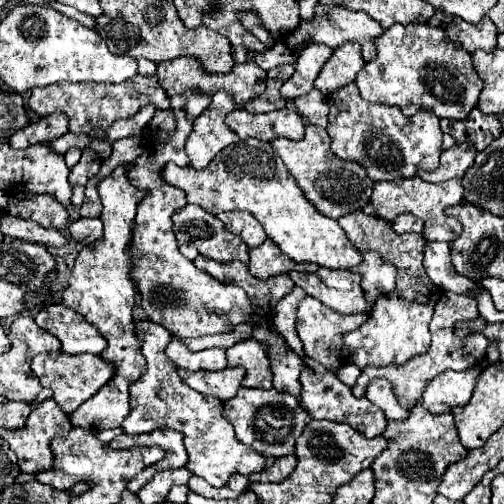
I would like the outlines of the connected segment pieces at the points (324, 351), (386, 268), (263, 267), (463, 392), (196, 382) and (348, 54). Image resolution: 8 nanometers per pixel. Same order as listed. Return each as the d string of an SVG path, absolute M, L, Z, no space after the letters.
M305 296L299 302L299 308L297 308L297 332L299 332L299 338L301 338L303 346L305 346L307 356L317 360L327 370L333 372L333 370L337 370L341 366L341 354L331 354L331 352L341 350L343 332L359 328L367 318L369 318L369 314L339 314L339 312L323 306L319 300L315 300L311 296Z
M365 252L363 254L363 262L355 268L351 268L353 272L363 274L363 290L365 296L371 304L375 304L375 300L387 292L395 290L395 274L397 270L391 264L385 264L383 260L379 260L377 252Z
M265 240L261 246L251 248L249 250L251 262L249 262L249 272L261 280L269 278L269 276L277 276L281 272L317 272L319 266L317 264L295 264L293 260L287 260L287 256L283 256L283 252L279 252L279 246L273 240Z
M473 366L465 372L455 370L441 372L439 376L427 382L417 404L421 404L431 414L447 414L455 406L469 404L479 372L481 366Z
M225 368L219 372L189 372L179 370L181 382L185 382L189 388L201 392L201 394L213 394L219 396L223 402L237 394L241 388L241 380L245 378L243 368Z
M345 42L333 50L333 56L321 68L315 80L315 88L319 88L325 96L329 96L341 86L355 82L357 72L363 66L365 66L365 60L361 56L361 46L357 42Z

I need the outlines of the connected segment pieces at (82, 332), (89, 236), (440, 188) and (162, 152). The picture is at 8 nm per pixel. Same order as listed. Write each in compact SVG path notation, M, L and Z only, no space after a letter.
M49 304L39 310L35 316L39 328L51 332L61 340L61 352L67 354L101 354L107 346L107 340L91 322L85 320L79 312L63 306L63 304Z
M99 218L73 220L67 230L79 244L91 244L103 236L103 224Z
M419 176L413 178L397 178L391 182L375 182L371 204L375 206L375 214L383 220L395 220L395 216L403 212L411 212L415 216L421 216L425 222L425 238L427 240L441 240L441 242L453 242L461 234L461 224L455 218L445 216L445 208L455 206L463 200L463 186L461 180L447 180L439 184L431 184L421 180Z
M177 94L169 96L171 110L175 114L175 132L167 140L157 140L145 148L145 152L129 166L129 180L145 190L147 196L137 206L135 226L133 226L133 242L129 252L139 260L139 266L133 270L133 278L137 282L141 294L141 306L147 312L149 320L163 324L173 336L179 338L199 338L205 334L221 334L231 332L237 322L247 322L255 318L255 308L247 298L245 290L235 284L225 284L211 278L207 272L199 270L191 260L181 256L177 250L173 220L171 216L185 208L185 192L181 188L169 186L161 170L167 162L181 162L181 166L189 164L185 154L185 140L193 130L193 120L187 118L187 98Z

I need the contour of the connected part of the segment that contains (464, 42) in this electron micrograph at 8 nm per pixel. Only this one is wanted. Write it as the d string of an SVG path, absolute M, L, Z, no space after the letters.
M453 18L453 22L445 30L469 54L473 54L475 50L491 52L497 46L497 30L489 18L483 18L479 24L469 24L465 20Z

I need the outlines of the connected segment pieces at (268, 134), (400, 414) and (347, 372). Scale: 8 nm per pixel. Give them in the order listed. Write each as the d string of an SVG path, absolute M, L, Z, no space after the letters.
M283 108L267 114L237 110L227 114L227 126L239 138L257 138L263 142L271 142L273 138L301 140L305 132L303 118L293 108Z
M385 378L373 380L367 386L365 398L369 402L373 402L375 406L379 406L385 412L387 420L407 420L409 414L411 414L411 408L399 406L399 400L397 400L397 394L393 390L393 384L389 380L385 380Z
M343 364L343 368L339 368L339 372L337 372L337 376L339 376L339 380L343 380L347 386L353 386L353 382L359 378L359 368L357 366L353 366L353 364Z

